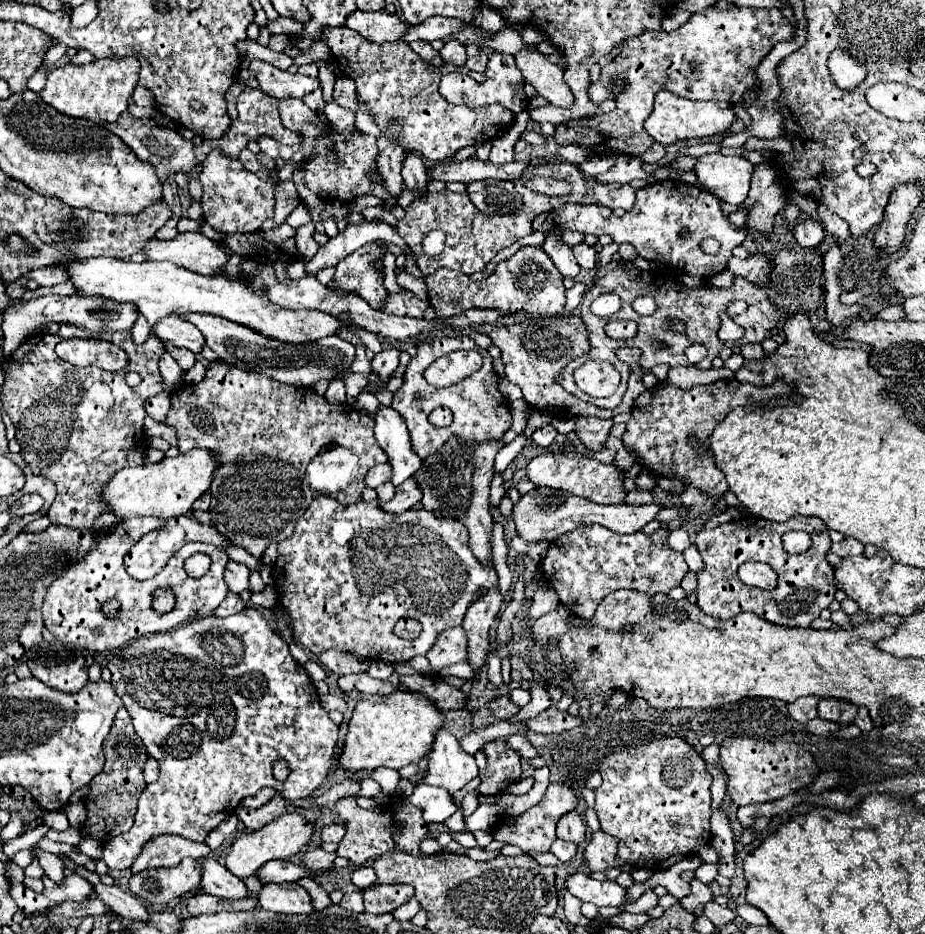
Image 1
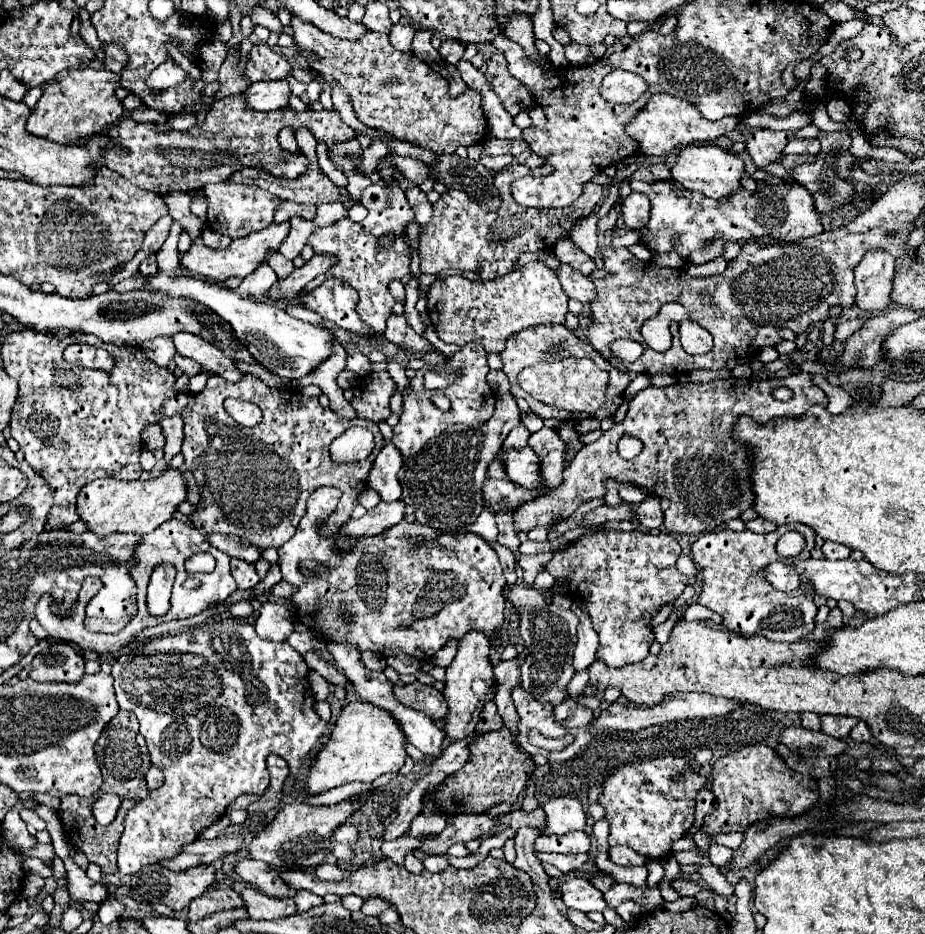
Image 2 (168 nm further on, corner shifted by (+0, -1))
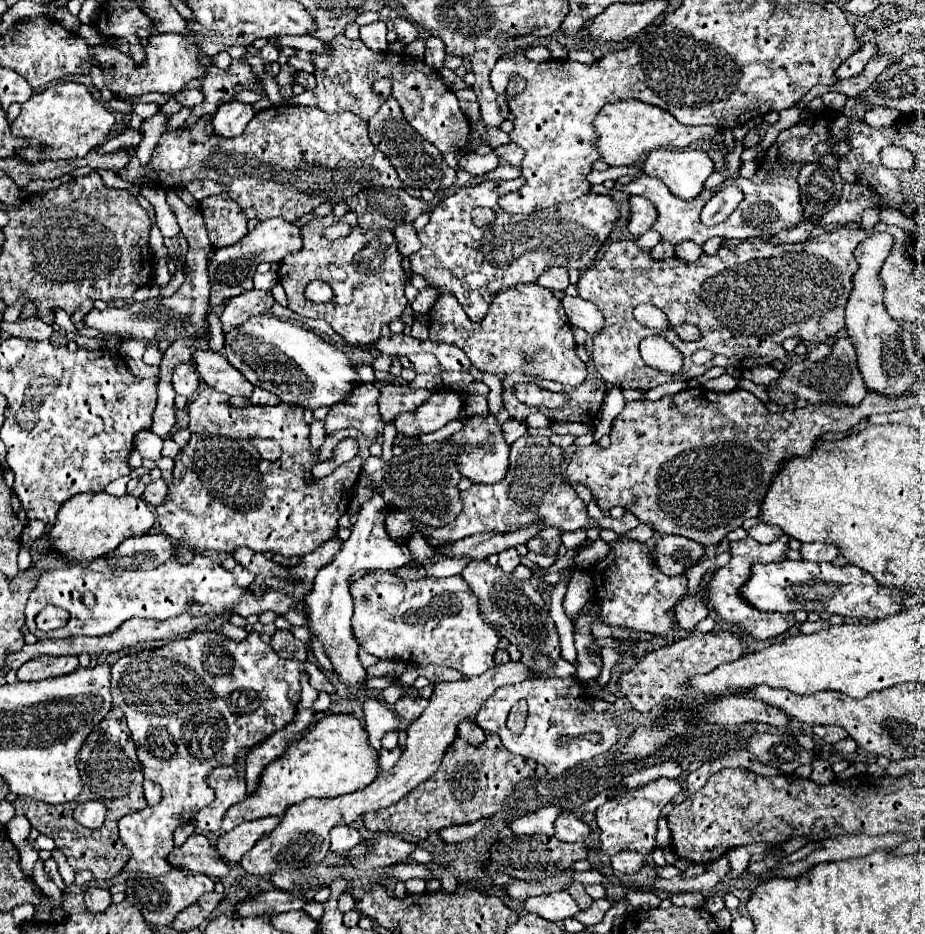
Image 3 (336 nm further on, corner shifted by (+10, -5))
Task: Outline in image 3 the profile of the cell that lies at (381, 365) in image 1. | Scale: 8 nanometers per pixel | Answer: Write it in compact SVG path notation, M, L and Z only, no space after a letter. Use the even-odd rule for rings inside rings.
M361 384L351 394L349 402L335 404L325 418L325 436L331 436L335 430L357 428L369 444L383 434L383 420L377 410L379 388L377 384Z

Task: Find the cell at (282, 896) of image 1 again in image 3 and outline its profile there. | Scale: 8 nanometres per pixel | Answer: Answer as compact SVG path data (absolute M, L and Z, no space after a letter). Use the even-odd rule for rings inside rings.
M191 834L181 848L173 848L171 856L173 868L181 868L189 874L207 874L207 876L225 876L229 866L221 858L211 856L211 844L203 834Z

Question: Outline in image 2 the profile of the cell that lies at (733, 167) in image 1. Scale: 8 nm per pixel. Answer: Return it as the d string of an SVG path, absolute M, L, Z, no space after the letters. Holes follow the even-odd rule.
M687 146L679 152L679 158L671 170L671 176L673 180L681 182L685 188L689 190L697 190L713 200L723 200L723 198L729 198L733 196L735 192L739 192L739 188L743 186L741 184L741 176L745 174L745 162L727 152L727 150L721 150L719 146Z

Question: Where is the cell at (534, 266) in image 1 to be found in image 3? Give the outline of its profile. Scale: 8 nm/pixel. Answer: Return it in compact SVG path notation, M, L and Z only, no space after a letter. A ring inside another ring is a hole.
M521 284L499 292L481 322L471 322L455 296L441 294L429 312L429 340L461 348L477 370L499 378L521 372L539 380L557 380L565 386L579 386L587 378L587 366L575 354L577 344L571 340L571 326L561 302L539 284Z

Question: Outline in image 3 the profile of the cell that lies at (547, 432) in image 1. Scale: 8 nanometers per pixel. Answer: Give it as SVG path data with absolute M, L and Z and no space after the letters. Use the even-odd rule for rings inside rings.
M523 436L515 440L515 444L511 444L507 476L491 486L473 484L469 490L461 492L461 500L463 510L459 512L455 522L441 528L431 528L411 518L405 508L389 508L385 516L387 534L397 544L405 544L417 528L429 546L439 548L447 542L457 542L479 532L515 532L519 528L527 528L537 520L541 520L545 526L559 528L561 532L573 532L579 528L589 530L599 526L601 530L615 530L617 534L625 534L639 524L639 520L631 512L625 512L623 520L613 520L611 516L603 516L601 520L589 518L585 502L577 496L577 492L571 488L571 484L567 484L565 476L561 474L561 448L557 448L549 442L549 438L543 436Z

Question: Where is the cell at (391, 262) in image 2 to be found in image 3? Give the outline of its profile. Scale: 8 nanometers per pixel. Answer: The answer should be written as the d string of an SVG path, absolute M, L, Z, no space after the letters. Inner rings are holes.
M347 212L341 222L353 226L351 234L333 242L327 242L325 231L337 221L333 215L313 218L307 226L303 226L303 250L291 256L285 256L279 264L279 284L285 288L289 310L307 318L325 320L343 340L351 346L375 344L379 340L379 330L383 324L391 324L391 320L401 318L407 296L403 292L403 266L401 254L395 244L395 236L391 230L363 230L357 226L355 212ZM323 280L333 290L333 300L327 304L315 304L305 298L305 288L309 282Z

